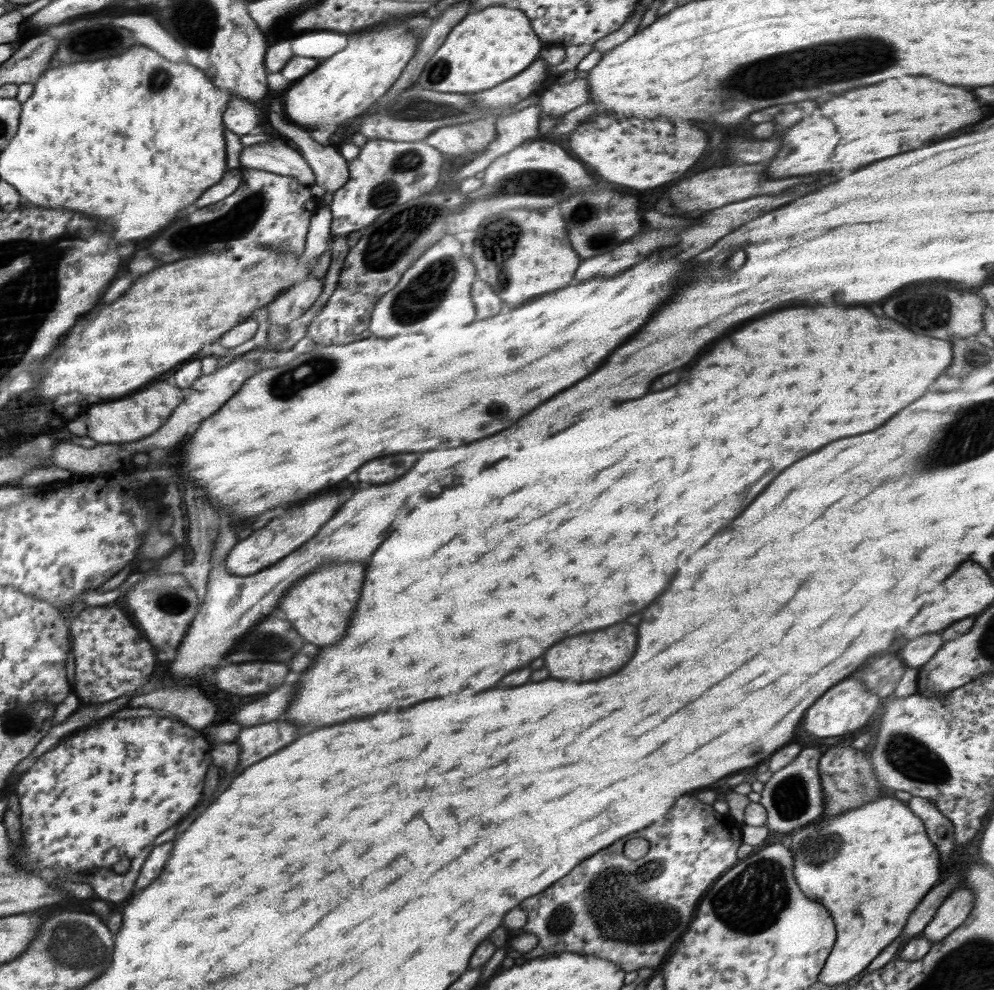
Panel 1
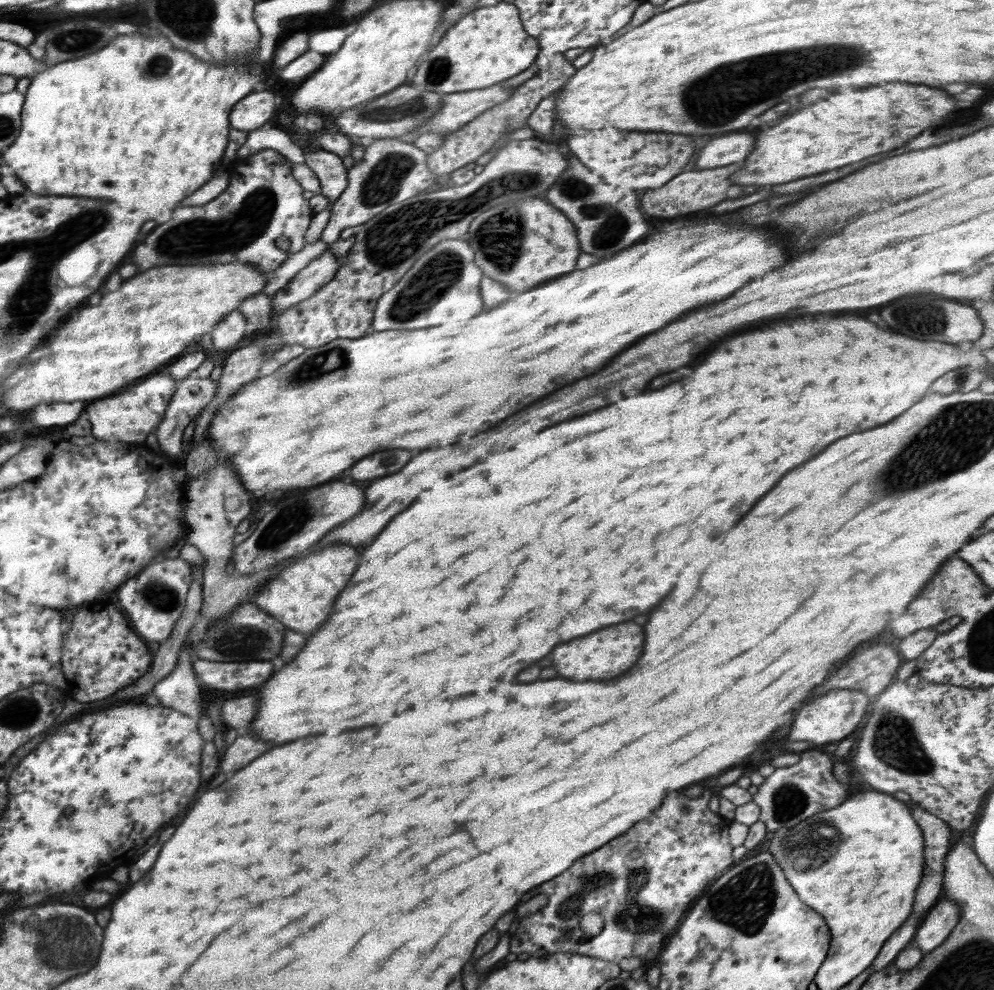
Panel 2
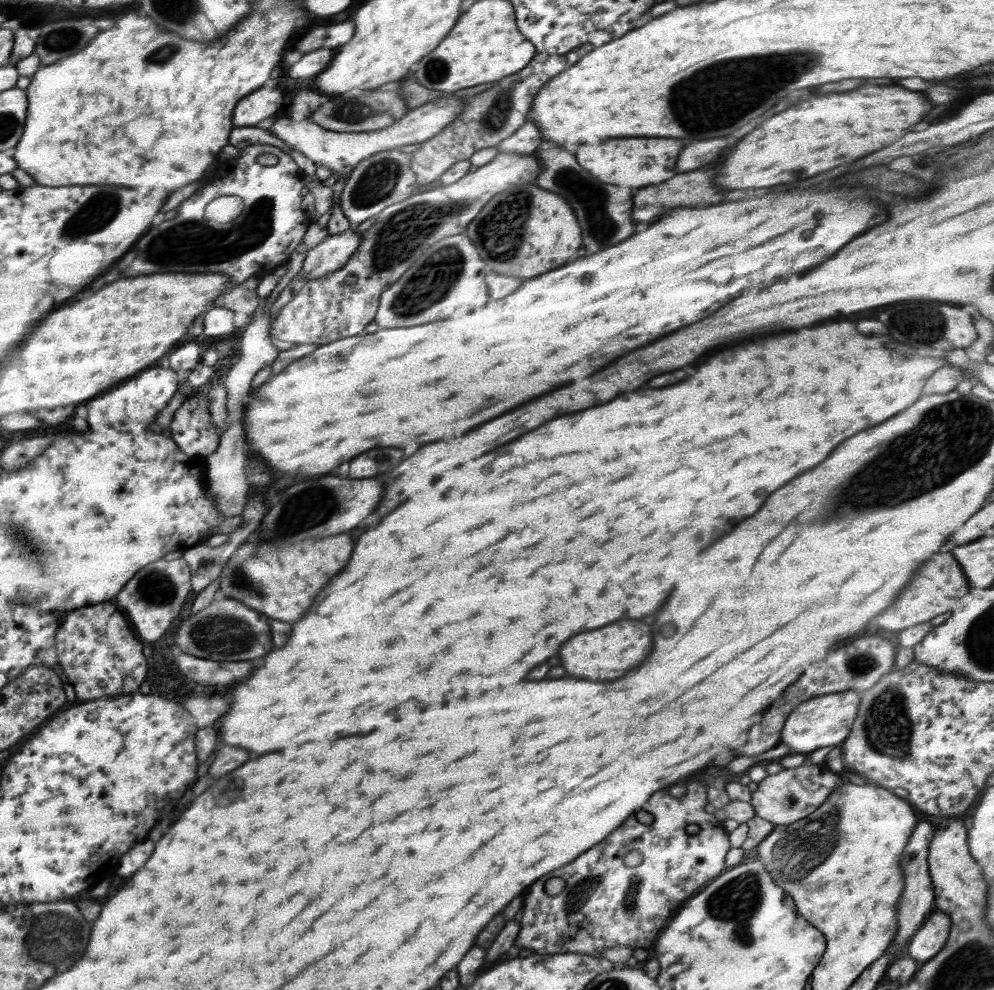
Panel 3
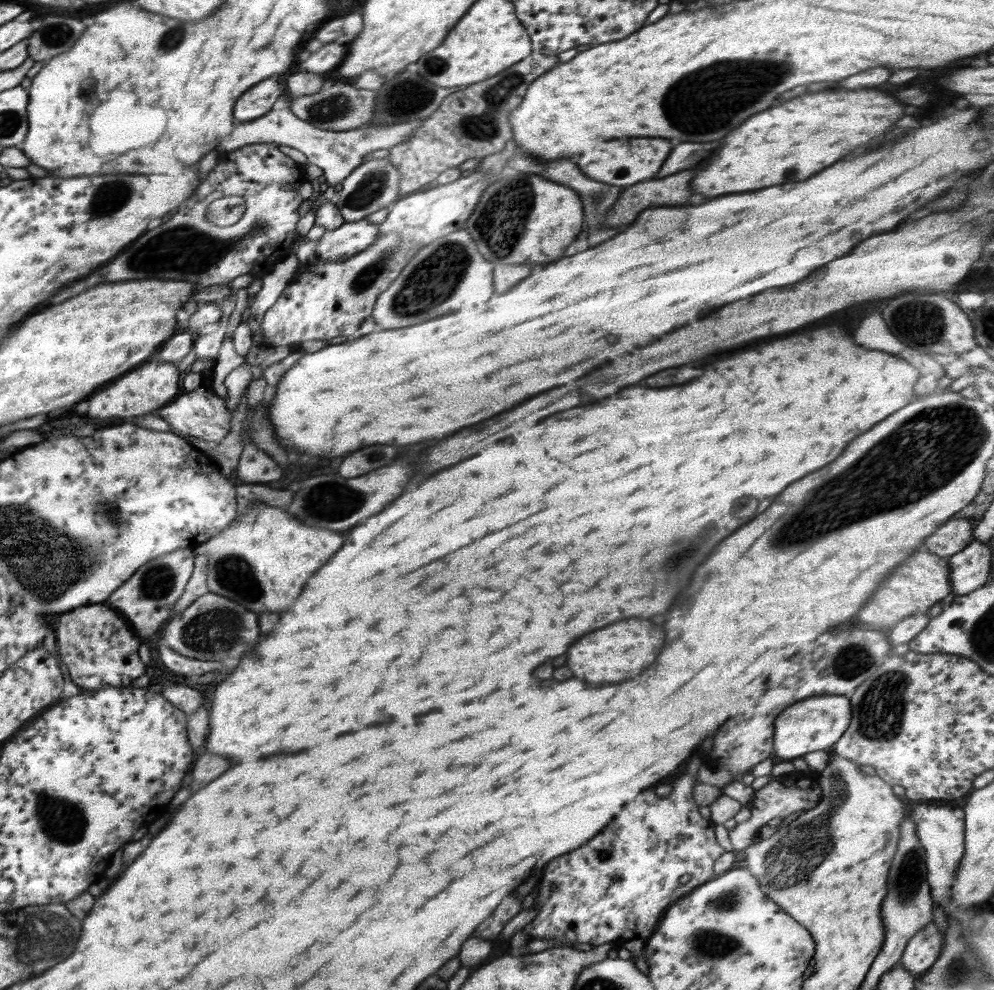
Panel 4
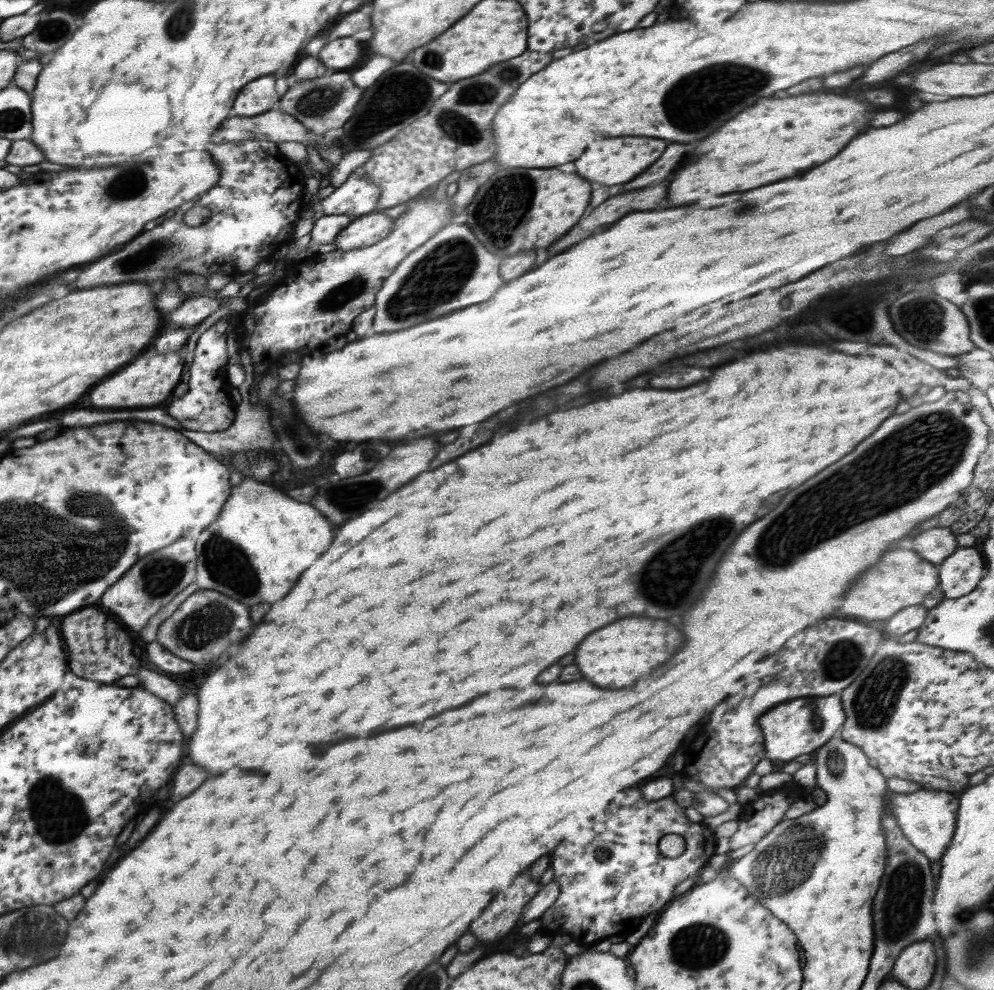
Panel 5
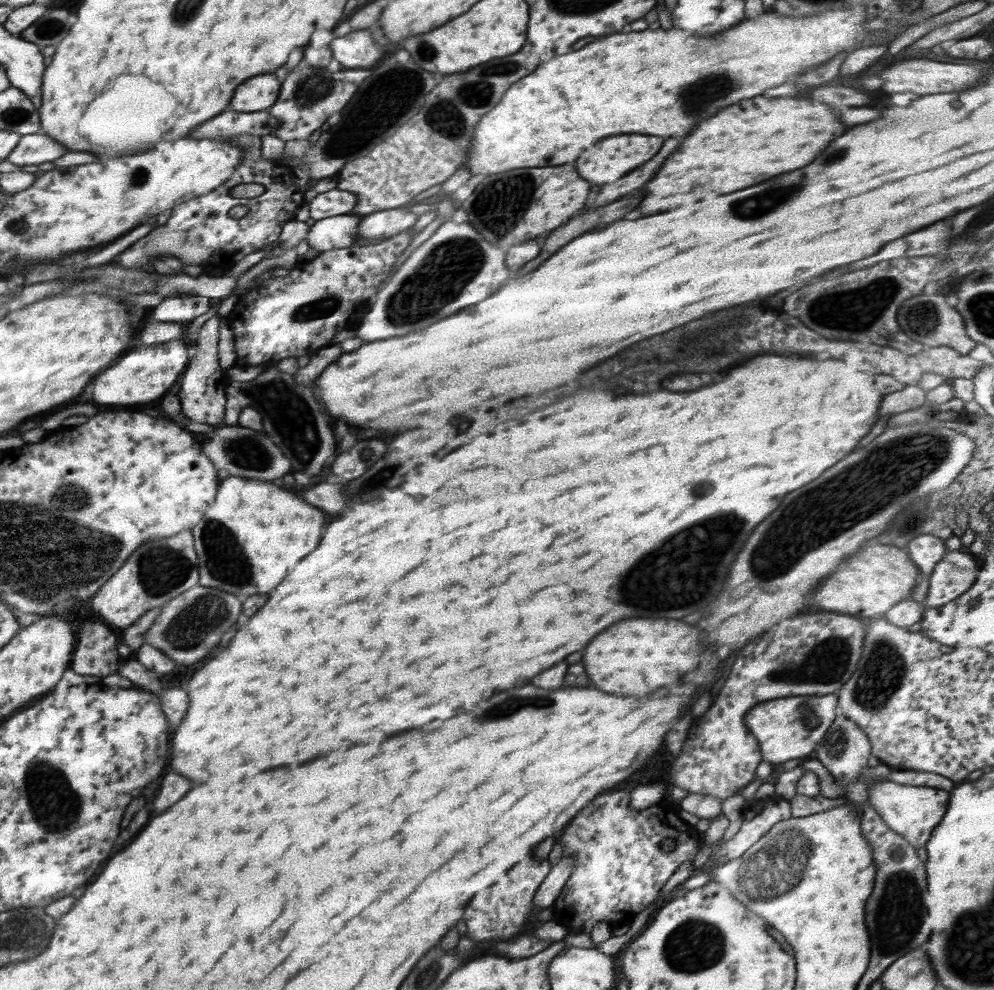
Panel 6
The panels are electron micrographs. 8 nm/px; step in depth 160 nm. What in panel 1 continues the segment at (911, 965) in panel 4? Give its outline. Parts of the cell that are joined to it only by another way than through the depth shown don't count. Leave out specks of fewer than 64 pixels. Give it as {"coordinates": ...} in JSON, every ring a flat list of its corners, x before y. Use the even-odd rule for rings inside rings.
{"coordinates":[[968,887,958,888,938,907,934,918,920,935,924,935,933,944,941,941,967,919,975,901,975,894]]}

